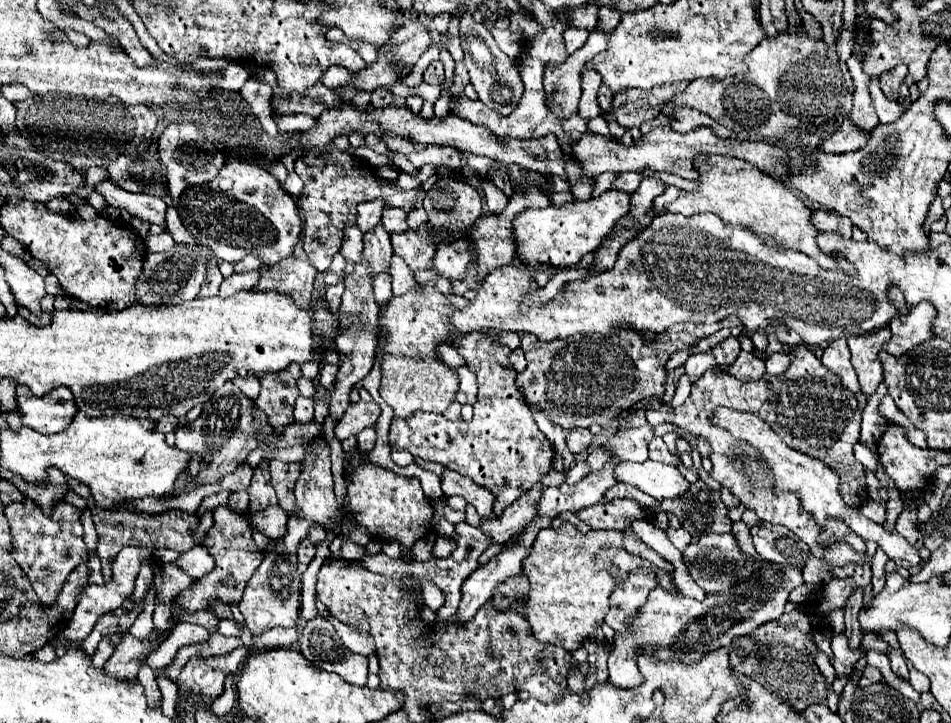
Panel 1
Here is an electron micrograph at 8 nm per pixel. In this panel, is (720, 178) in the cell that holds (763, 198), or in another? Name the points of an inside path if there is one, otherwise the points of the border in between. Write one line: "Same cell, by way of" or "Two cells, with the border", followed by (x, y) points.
Same cell, by way of (742, 188)

